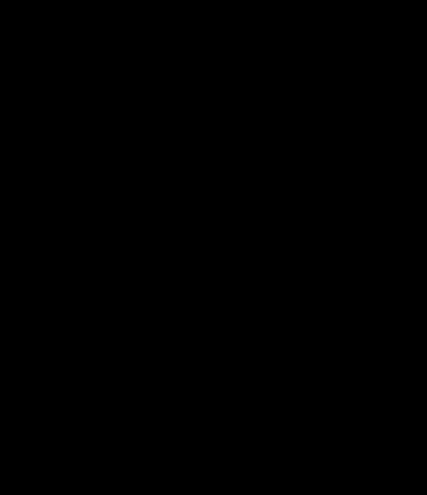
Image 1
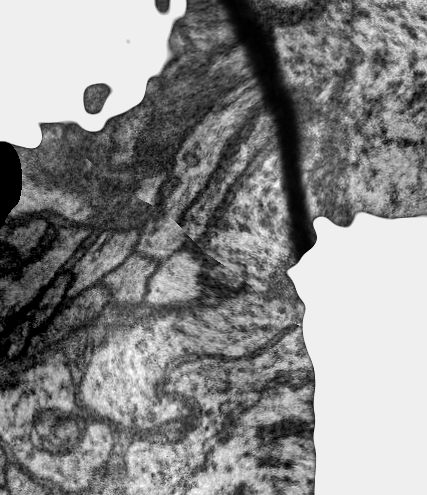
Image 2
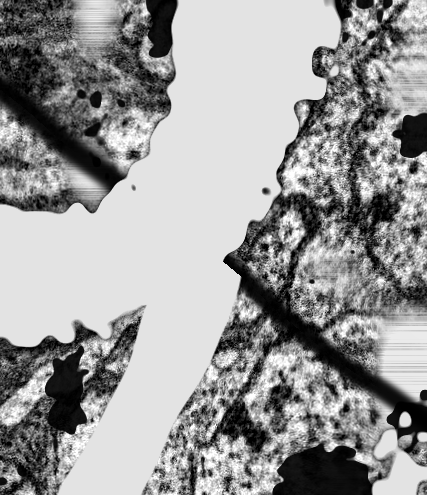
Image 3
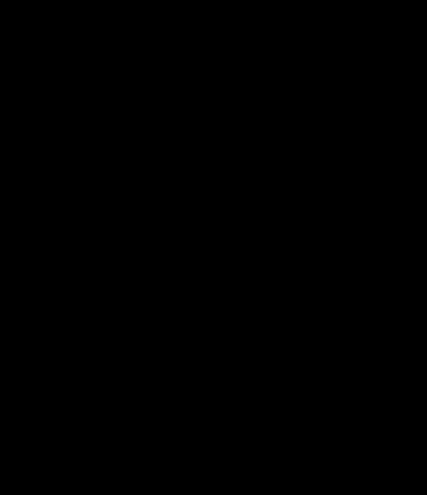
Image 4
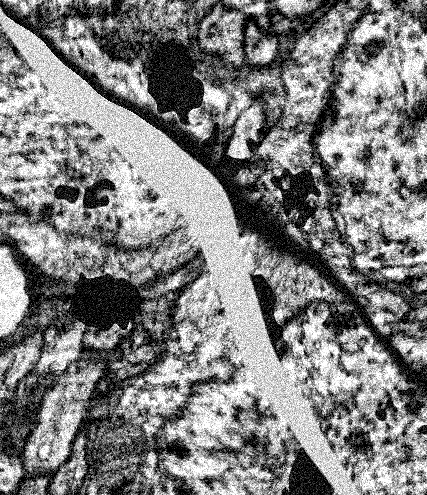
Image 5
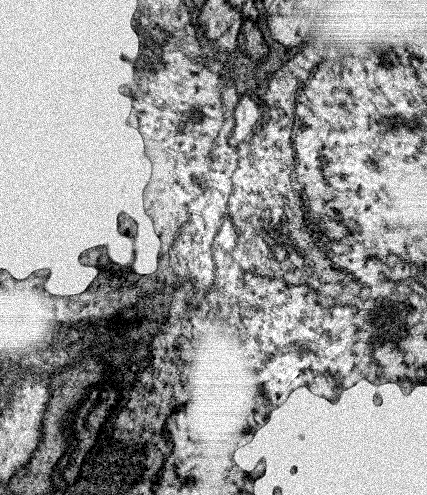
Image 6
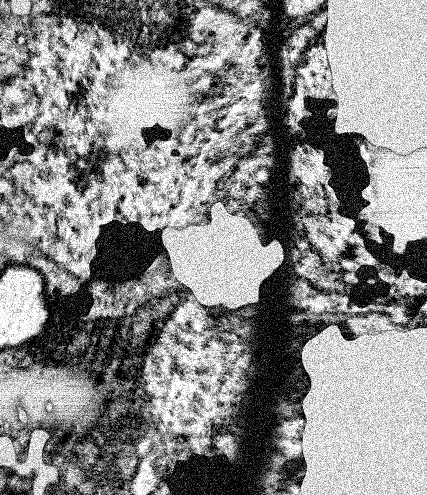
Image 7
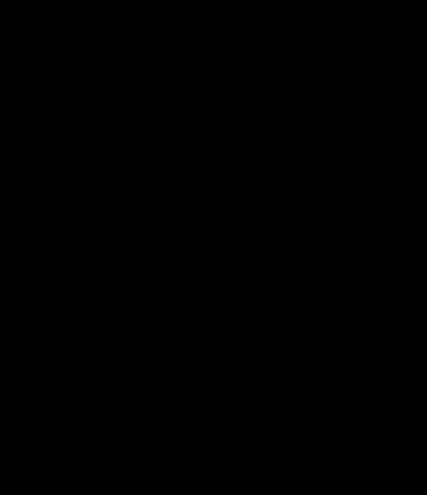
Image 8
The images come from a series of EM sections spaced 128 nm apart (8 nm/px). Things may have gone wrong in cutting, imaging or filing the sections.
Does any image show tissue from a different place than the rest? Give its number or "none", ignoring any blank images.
none

